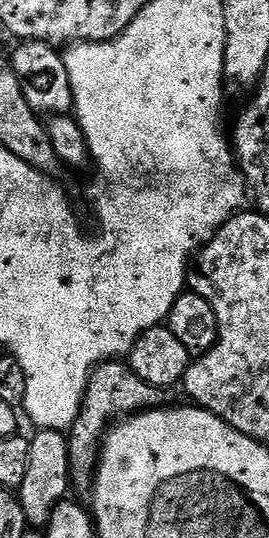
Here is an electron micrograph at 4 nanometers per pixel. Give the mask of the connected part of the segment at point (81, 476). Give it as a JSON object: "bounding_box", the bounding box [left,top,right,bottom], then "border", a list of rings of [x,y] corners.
{"bounding_box":[67,360,165,494],"border":[[[119,360],[98,365],[88,374],[88,386],[80,401],[80,410],[67,434],[70,485],[75,492],[77,489],[78,492],[87,494],[93,488],[102,442],[110,426],[149,409],[161,408],[165,404],[164,397],[165,390],[138,379],[138,375],[134,375],[127,364]]]}

